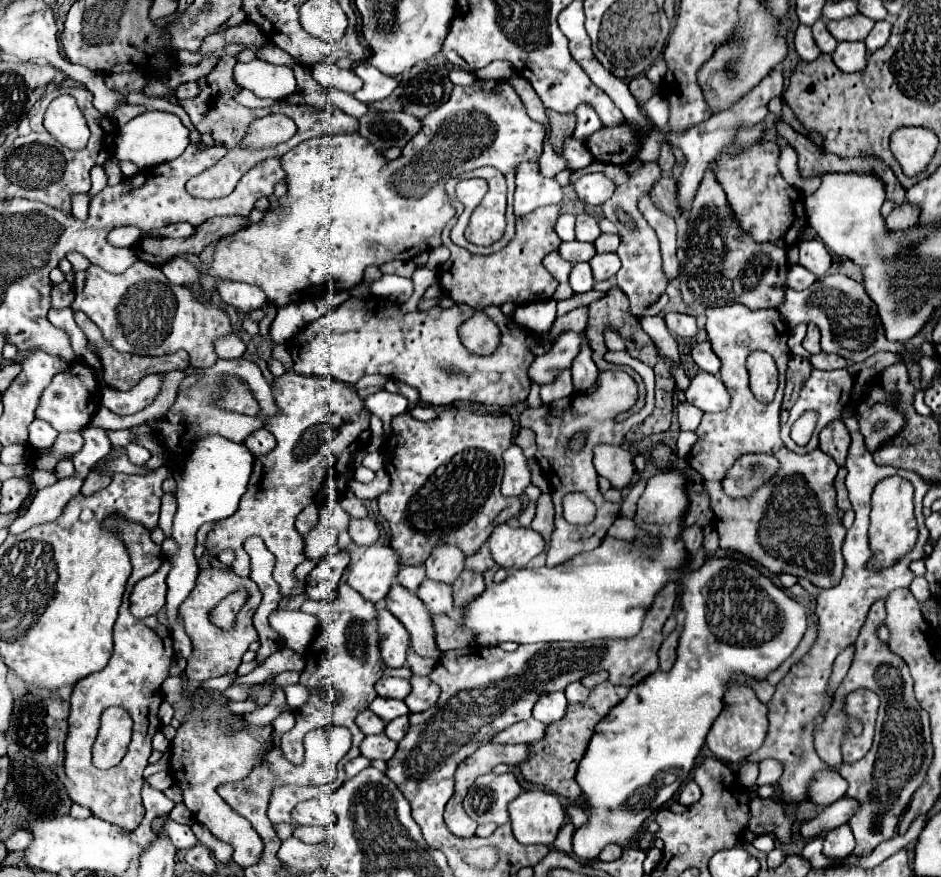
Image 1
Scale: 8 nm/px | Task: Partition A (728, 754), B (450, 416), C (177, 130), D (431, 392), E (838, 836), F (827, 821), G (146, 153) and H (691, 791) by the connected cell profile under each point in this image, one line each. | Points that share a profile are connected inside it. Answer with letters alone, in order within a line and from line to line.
A
B
C G
D
E
F
H

